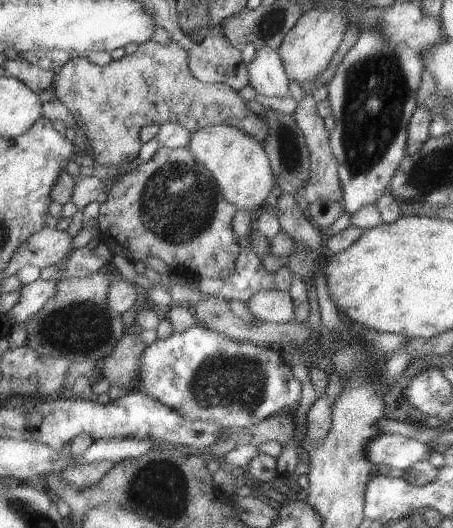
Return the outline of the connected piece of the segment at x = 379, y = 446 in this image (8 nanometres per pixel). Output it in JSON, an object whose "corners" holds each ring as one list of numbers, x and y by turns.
{"corners":[[382,433,371,442,369,458,374,466,412,468,416,463,428,459,430,446,402,435]]}

